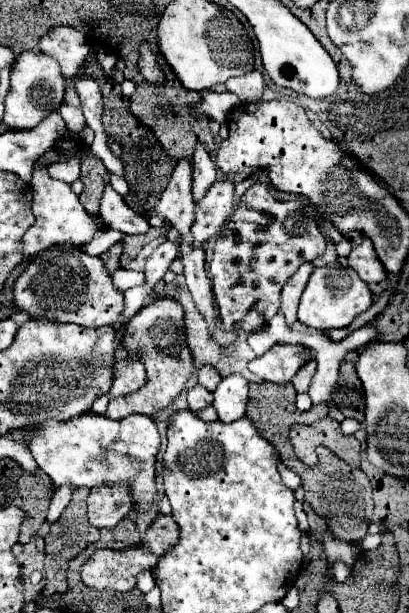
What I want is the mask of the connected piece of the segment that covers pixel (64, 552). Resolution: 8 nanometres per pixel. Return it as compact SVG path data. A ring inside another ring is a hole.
M88 489L74 491L72 501L64 509L64 513L58 517L58 521L52 523L50 533L44 537L44 541L46 541L46 587L44 587L44 595L64 593L68 589L66 587L68 561L72 557L76 557L78 553L82 553L92 541L100 539L98 529L88 523L88 515L86 515L86 497L88 497L88 493L90 493Z

